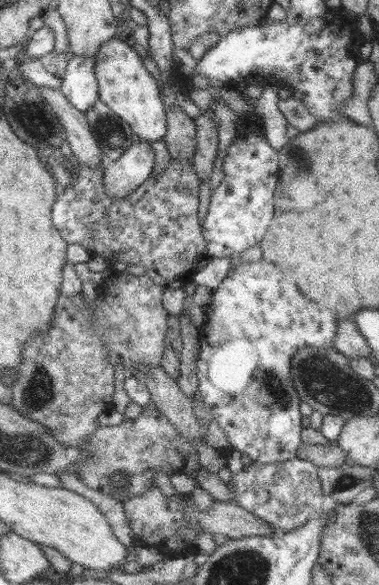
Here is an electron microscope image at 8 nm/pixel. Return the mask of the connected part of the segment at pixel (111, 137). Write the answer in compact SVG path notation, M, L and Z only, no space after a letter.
M98 100L84 114L101 152L109 161L118 159L133 144L131 127L103 101Z

